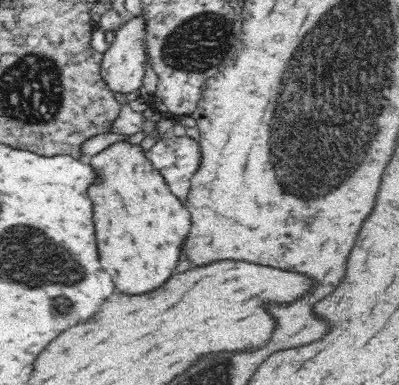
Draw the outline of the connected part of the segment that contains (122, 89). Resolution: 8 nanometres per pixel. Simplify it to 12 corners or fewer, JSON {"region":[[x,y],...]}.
{"region":[[129,17],[105,52],[100,77],[115,96],[137,93],[144,20]]}

